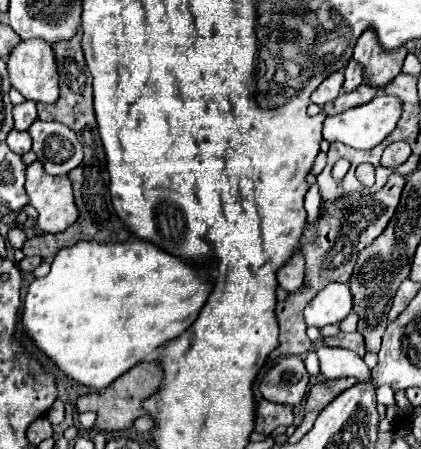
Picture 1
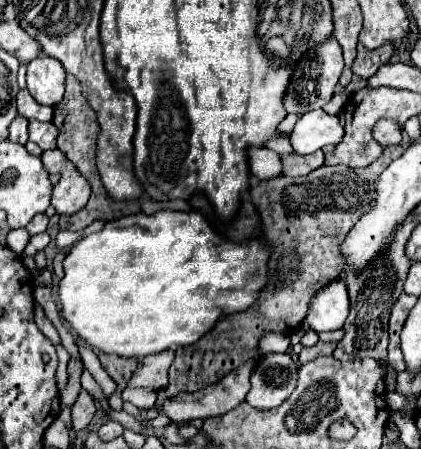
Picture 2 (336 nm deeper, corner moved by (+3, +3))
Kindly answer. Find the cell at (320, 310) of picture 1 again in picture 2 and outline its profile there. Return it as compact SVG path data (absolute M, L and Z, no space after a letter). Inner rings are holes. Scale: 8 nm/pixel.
M343 279L325 285L309 303L309 327L317 333L341 329L349 315L349 297Z

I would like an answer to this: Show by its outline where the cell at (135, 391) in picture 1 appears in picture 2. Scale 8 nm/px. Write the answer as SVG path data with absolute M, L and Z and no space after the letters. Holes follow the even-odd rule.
M165 349L157 355L149 355L141 361L133 377L129 379L129 387L149 387L161 391L167 385L167 371L175 357L173 349Z

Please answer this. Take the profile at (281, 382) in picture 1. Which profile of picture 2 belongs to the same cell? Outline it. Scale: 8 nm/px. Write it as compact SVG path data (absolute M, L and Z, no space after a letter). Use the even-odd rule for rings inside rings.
M269 353L269 357L261 357L251 373L251 393L247 395L247 403L257 409L275 409L279 407L297 387L299 365L291 359L289 353Z

